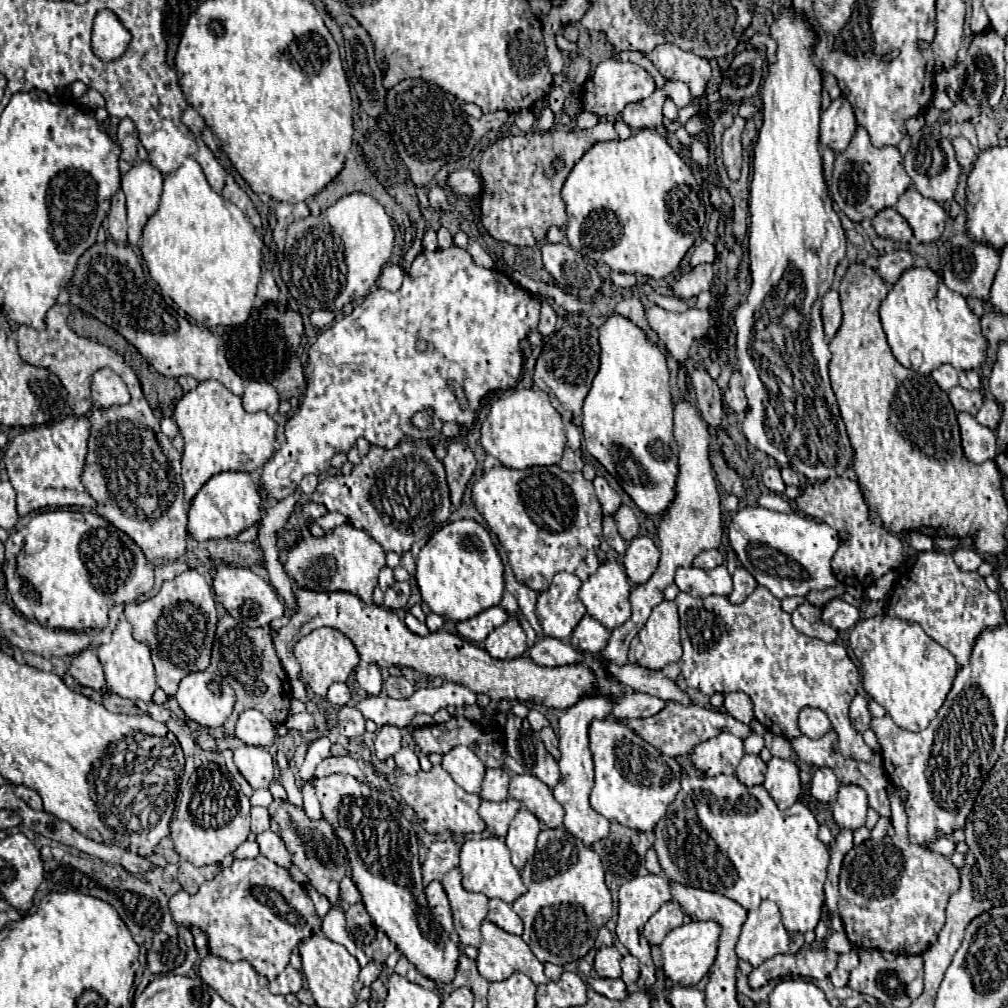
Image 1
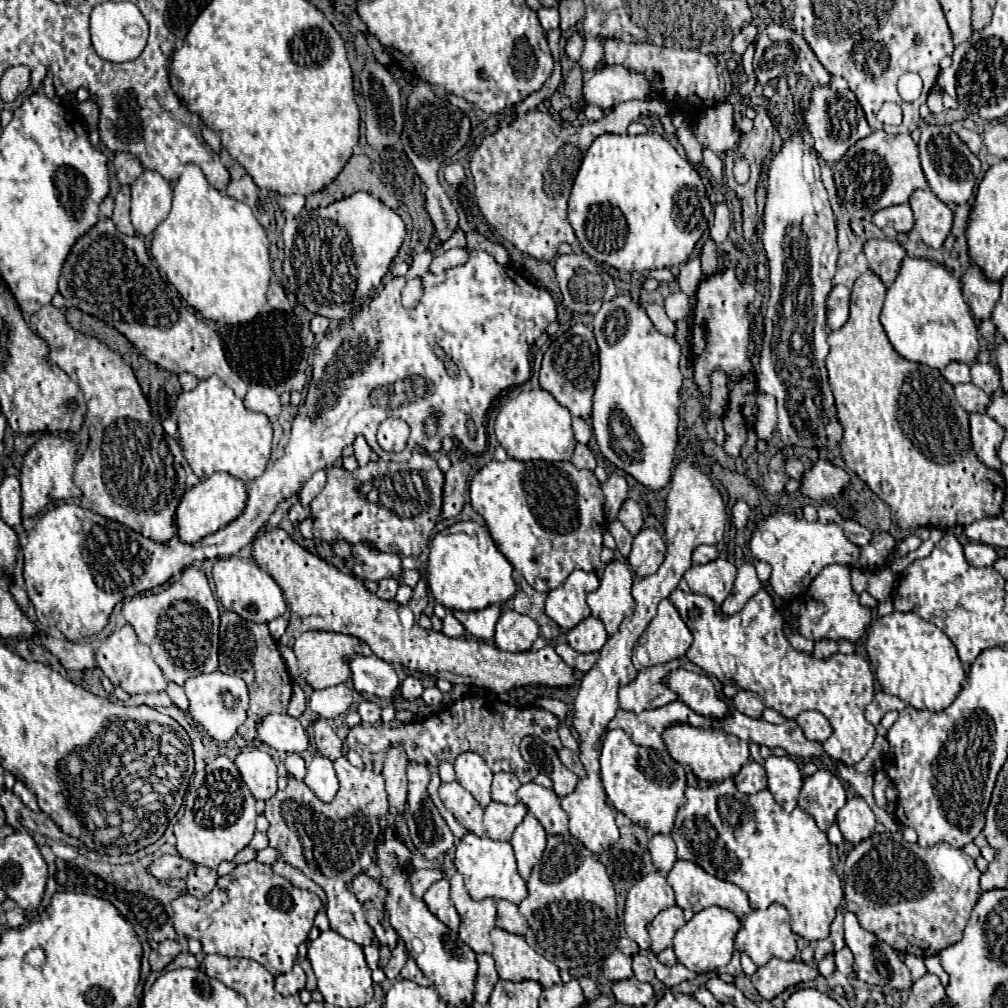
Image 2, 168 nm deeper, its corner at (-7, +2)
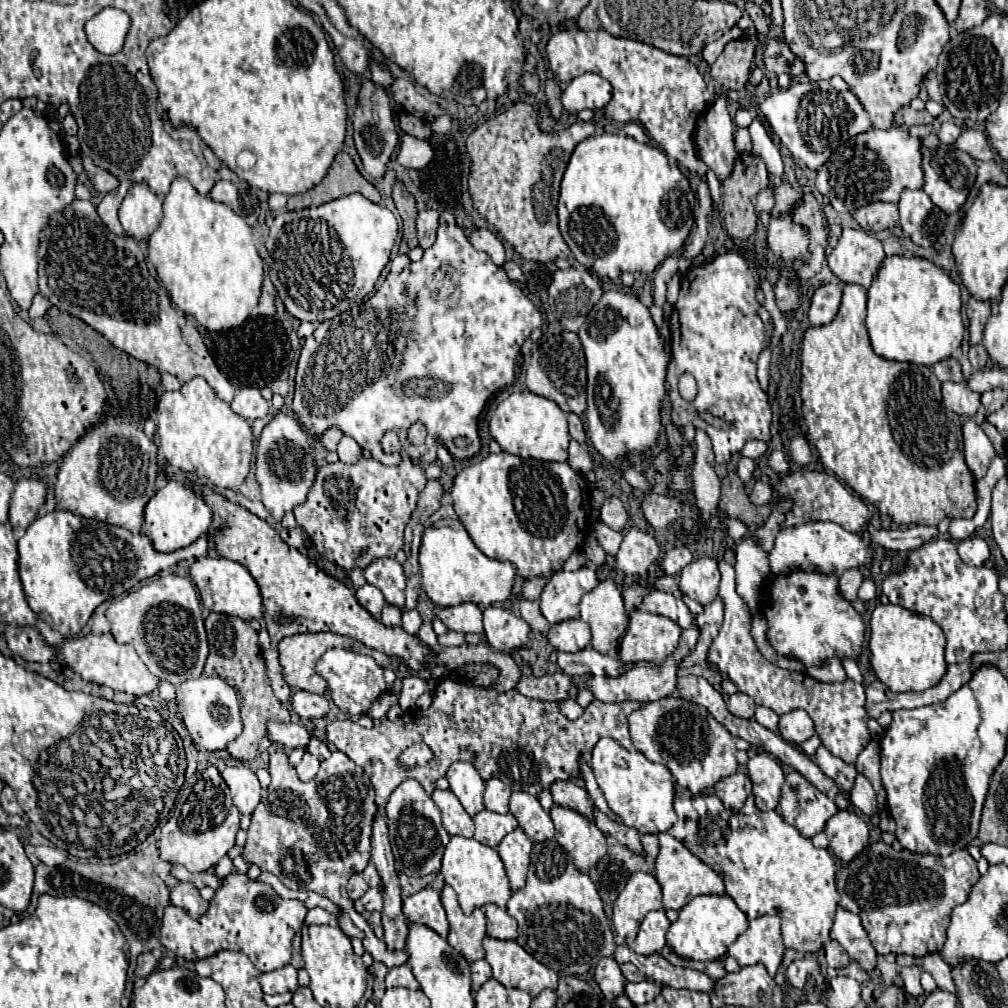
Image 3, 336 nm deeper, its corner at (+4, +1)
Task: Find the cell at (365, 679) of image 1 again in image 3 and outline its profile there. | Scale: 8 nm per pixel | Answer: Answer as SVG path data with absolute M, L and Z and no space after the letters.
M330 648L322 654L322 658L318 660L316 672L328 682L328 690L332 694L332 702L352 714L352 716L360 716L366 714L370 704L386 690L384 684L384 668L372 658L372 656L362 656L344 648Z

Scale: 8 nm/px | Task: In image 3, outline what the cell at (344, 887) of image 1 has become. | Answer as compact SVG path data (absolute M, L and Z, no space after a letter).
M354 874L352 878L350 878L350 882L348 882L348 896L352 898L352 900L358 900L362 894L366 894L366 890L368 890L368 884L364 882L364 878L360 876L360 874Z

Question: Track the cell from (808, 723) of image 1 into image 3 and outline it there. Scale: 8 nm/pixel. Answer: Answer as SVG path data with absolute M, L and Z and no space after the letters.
M792 710L792 712L784 714L780 718L778 728L780 728L780 736L786 742L794 744L794 746L802 744L804 740L808 740L810 736L816 734L814 722L812 722L812 718L804 710Z

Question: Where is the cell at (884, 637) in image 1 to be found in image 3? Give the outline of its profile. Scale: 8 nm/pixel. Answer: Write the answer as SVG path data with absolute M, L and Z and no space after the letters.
M880 604L872 612L870 642L868 642L870 664L872 664L872 670L878 676L878 680L886 682L886 686L890 686L890 690L894 690L894 692L922 692L922 690L936 686L942 680L942 674L946 674L944 644L946 644L946 638L944 638L942 628L936 626L928 616L920 616L916 612L904 610L894 604L886 604L886 606Z

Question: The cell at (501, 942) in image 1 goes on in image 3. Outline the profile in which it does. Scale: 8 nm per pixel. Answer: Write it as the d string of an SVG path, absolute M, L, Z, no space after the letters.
M486 936L484 950L494 978L506 988L526 990L530 996L538 996L544 988L556 990L558 974L534 960L522 946L518 946L516 940Z

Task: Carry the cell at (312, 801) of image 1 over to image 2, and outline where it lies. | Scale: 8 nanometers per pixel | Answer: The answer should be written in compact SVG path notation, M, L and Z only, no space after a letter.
M313 757L313 761L307 767L305 783L317 793L317 797L325 803L329 803L337 793L337 775L333 769L333 763L327 757Z

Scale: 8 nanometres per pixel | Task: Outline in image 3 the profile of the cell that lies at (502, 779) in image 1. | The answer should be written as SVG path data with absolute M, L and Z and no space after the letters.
M490 778L486 782L486 790L484 790L484 806L488 810L492 810L492 812L506 814L508 812L508 798L510 798L510 794L512 794L510 786L506 786L498 778Z

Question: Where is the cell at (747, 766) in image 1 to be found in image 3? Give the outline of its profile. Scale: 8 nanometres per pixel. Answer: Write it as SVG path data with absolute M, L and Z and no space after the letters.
M738 770L732 776L722 778L716 784L716 794L718 798L732 810L740 810L746 802L746 798L752 794L752 784L746 772Z

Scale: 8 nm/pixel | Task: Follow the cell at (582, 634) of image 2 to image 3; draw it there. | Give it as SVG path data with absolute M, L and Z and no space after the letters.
M564 620L550 628L548 642L560 652L578 652L590 646L590 626L582 620Z

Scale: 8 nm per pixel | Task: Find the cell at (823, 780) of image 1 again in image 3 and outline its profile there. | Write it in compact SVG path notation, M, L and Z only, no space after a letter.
M790 772L782 786L780 814L806 838L824 830L830 816L838 812L834 800L810 784L802 774Z

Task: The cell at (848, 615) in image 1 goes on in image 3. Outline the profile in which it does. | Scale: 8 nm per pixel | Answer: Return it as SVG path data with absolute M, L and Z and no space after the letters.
M792 572L790 576L778 576L770 580L764 596L764 616L768 620L768 640L778 650L778 654L794 656L804 666L816 666L832 656L852 656L854 660L860 656L860 648L864 642L864 620L852 608L852 604L840 596L838 576L822 574L822 572Z

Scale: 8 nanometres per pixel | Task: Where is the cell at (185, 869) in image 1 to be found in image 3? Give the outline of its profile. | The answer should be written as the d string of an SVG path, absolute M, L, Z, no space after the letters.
M180 882L172 894L170 894L170 904L184 908L192 918L202 916L208 910L208 902L202 900L198 888L190 882Z

